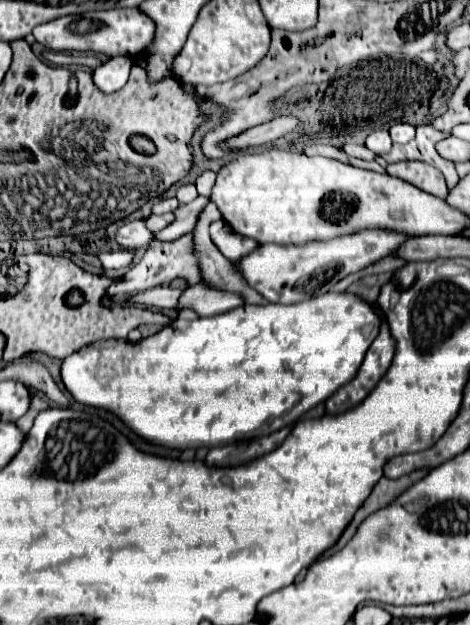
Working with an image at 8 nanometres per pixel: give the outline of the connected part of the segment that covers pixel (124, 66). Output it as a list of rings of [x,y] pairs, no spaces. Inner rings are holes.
[[[109,58],[103,62],[95,72],[93,72],[93,82],[99,86],[103,92],[117,92],[125,86],[129,68],[131,68],[131,58]]]

